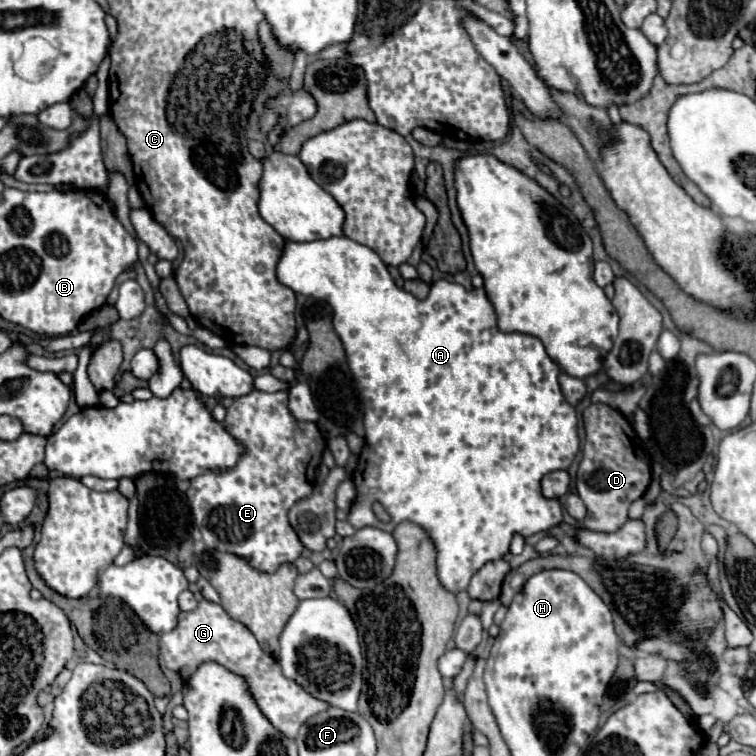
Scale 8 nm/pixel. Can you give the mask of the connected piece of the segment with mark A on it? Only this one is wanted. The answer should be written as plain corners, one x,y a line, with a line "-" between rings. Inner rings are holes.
331,237
325,241
311,241
311,243
285,243
283,257
277,265
277,277
283,285
291,287
295,293
315,297
321,301
327,301
333,311
335,311
335,331
343,341
345,355
347,355
347,365
357,381
357,389
363,399
365,407
365,445
359,455
357,469
353,473
353,483
357,489
357,497
347,513
347,521
355,527
377,527
383,531
393,531
401,521
411,521
419,527
425,529
429,539
435,543
435,553
437,553
437,575
441,585
457,595
467,589
471,577
475,571
479,571
487,561
497,561
507,555
509,543
515,533
529,537
539,531
549,531
555,525
563,523
563,509
559,499
545,499
541,495
541,479
555,471
555,469
565,469
571,465
573,457
579,451
579,435
577,435
577,413
575,409
565,401
557,377
559,377
559,365
555,365
549,355
545,355
543,343
525,333
503,333
497,329
495,323
495,311
493,305
485,293
485,289
471,289
467,291
459,283
451,283
447,279
439,279
431,283
431,291
425,299
417,299
411,293
399,289
395,281
391,279
385,263
379,259
375,251
369,247
355,243
347,237
-
379,501
387,513
391,515
391,523
381,523
375,513
373,513
373,503

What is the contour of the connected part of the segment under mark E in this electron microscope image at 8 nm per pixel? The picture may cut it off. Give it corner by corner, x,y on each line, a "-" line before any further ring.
253,391
245,397
235,399
233,405
227,409
223,427
243,445
243,453
235,467
227,471
207,469
203,475
191,479
187,499
195,517
195,525
201,529
207,549
233,553
245,559
257,571
273,573
281,563
293,563
303,553
303,545
289,525
287,511
293,507
295,501
307,497
313,491
313,475
307,471
309,457
321,457
325,449
325,439
315,423
297,421
289,413
287,391

